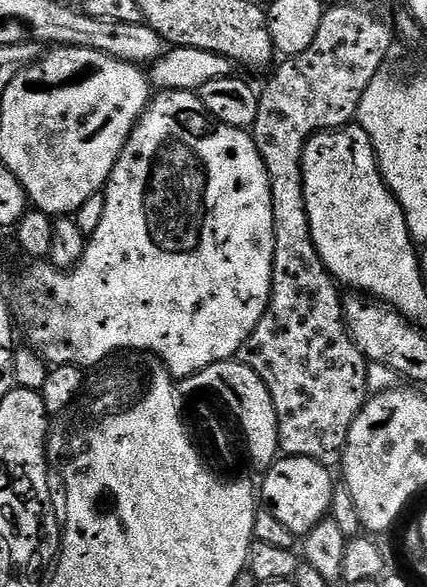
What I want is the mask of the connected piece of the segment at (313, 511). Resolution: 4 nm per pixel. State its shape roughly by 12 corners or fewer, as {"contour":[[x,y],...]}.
{"contour":[[280,457],[263,472],[264,499],[290,533],[329,518],[333,472]]}

